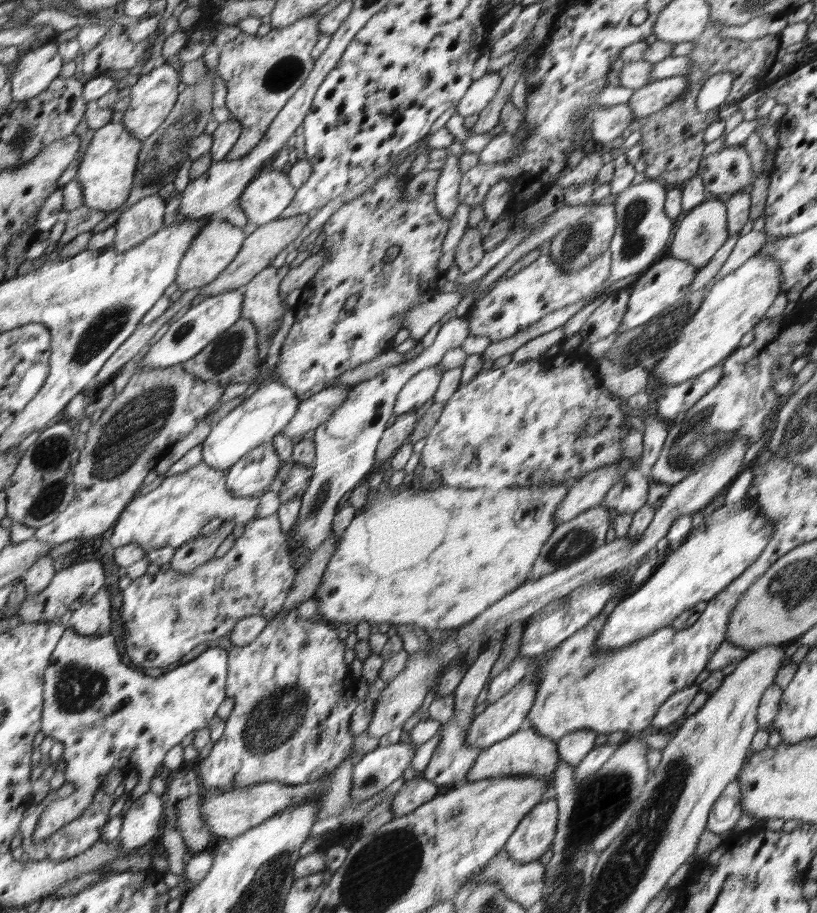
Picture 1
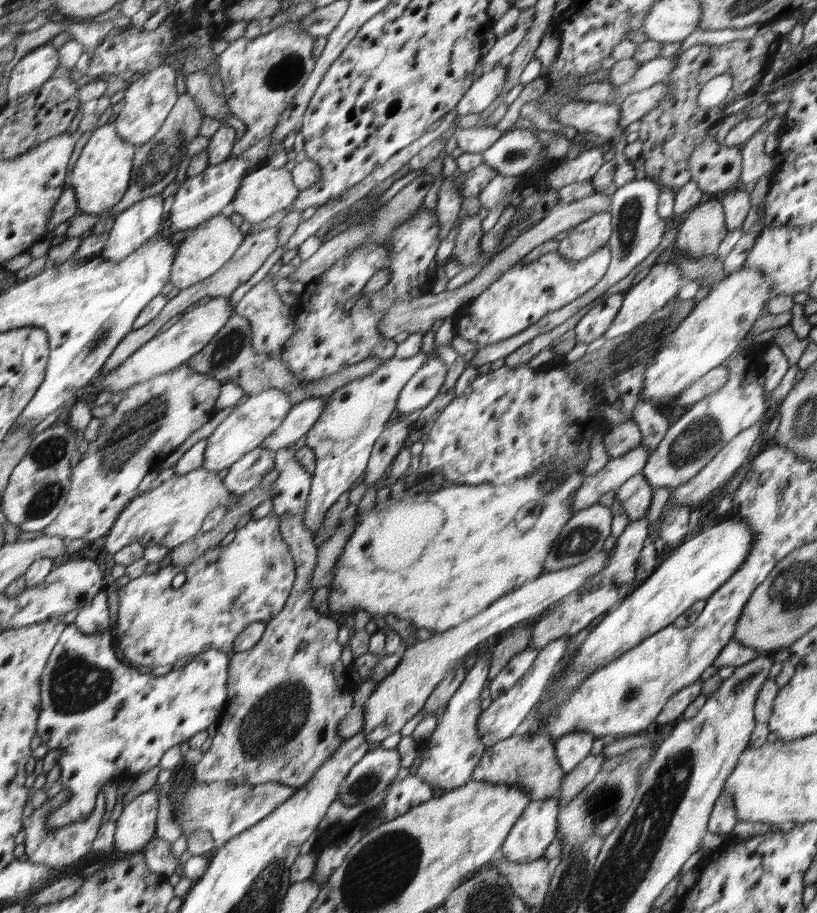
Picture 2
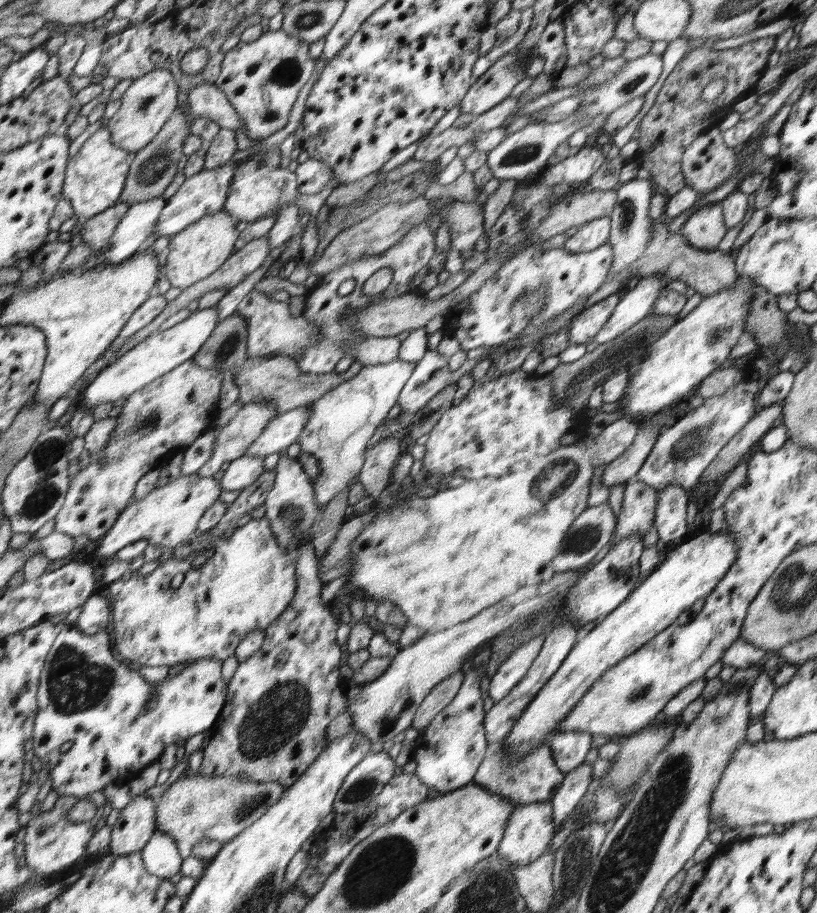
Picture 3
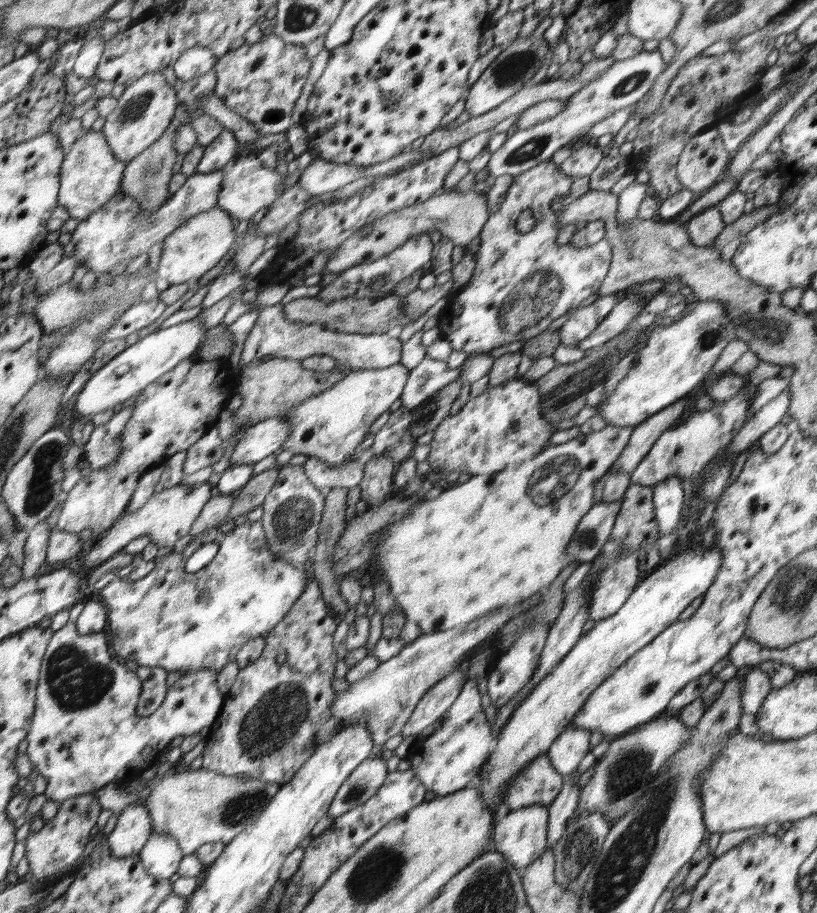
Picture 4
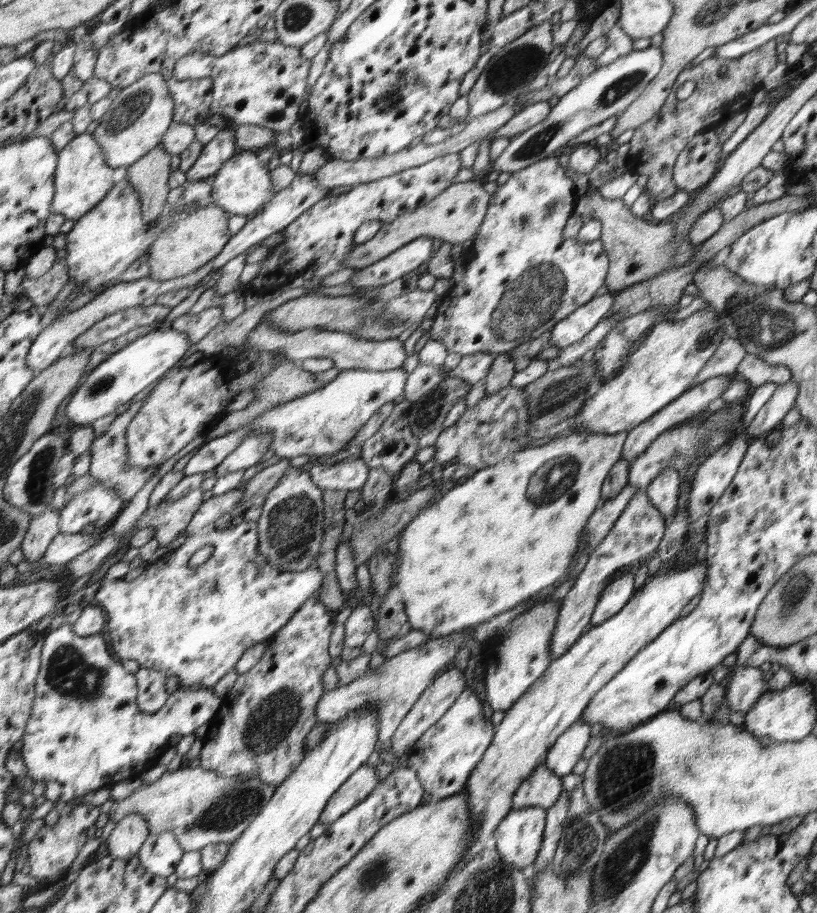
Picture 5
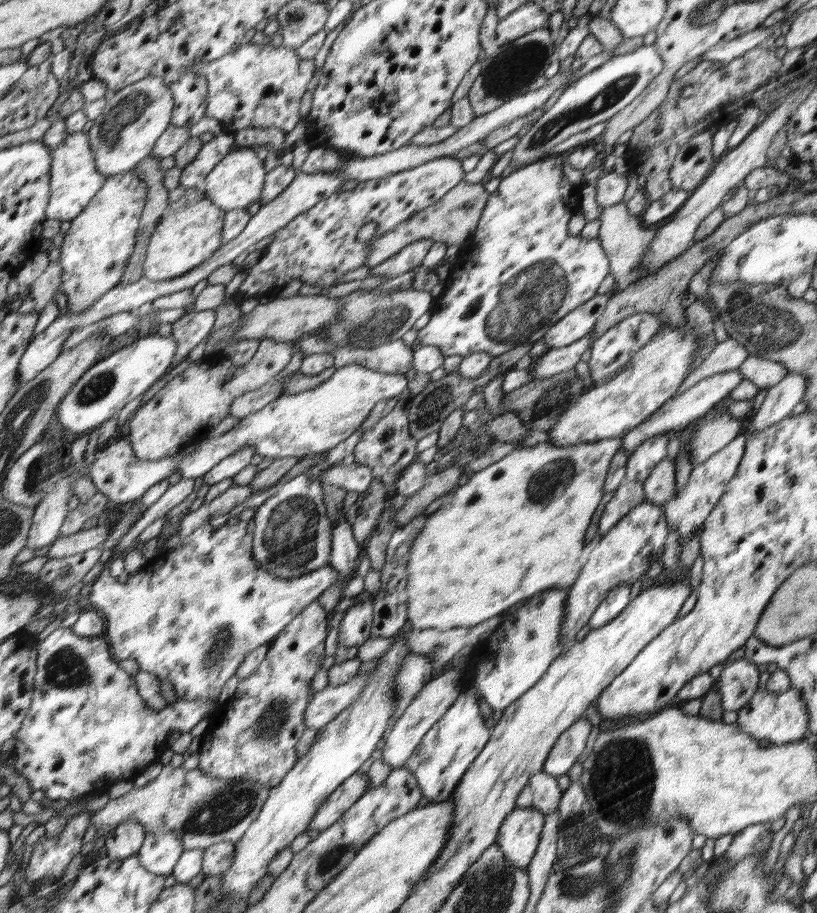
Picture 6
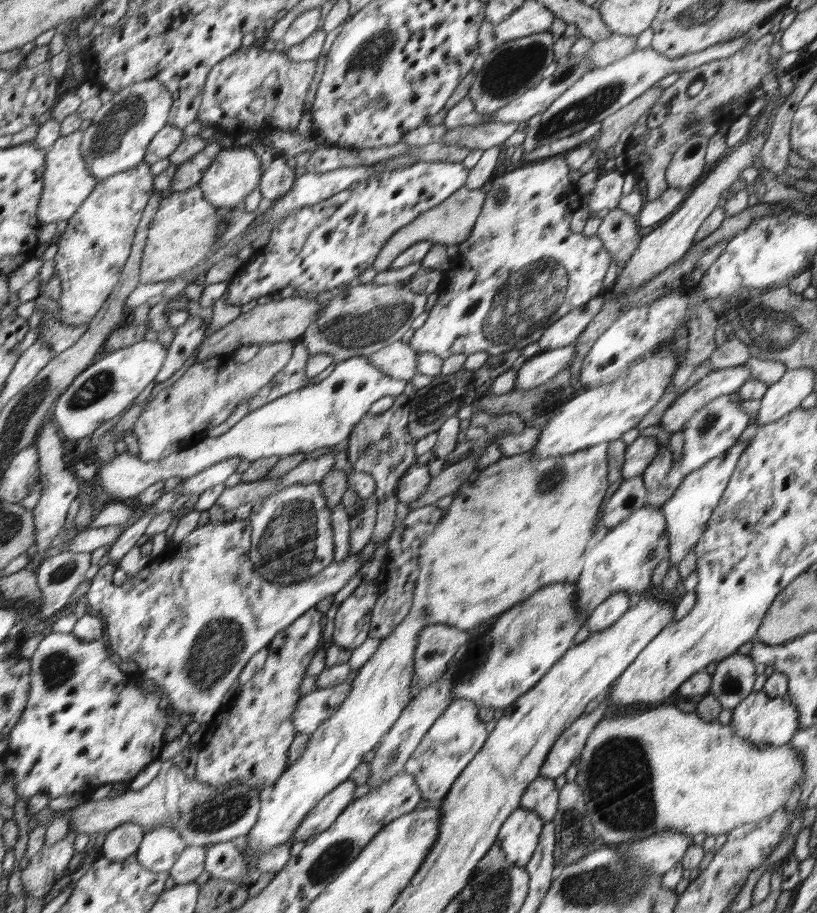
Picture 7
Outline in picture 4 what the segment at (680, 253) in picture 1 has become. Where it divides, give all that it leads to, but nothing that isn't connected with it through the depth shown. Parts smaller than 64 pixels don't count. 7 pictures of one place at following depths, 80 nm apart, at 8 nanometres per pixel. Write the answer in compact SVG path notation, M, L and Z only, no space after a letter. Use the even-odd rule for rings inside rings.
M714 205L691 217L684 226L692 243L701 247L710 247L724 230L725 224L719 206Z

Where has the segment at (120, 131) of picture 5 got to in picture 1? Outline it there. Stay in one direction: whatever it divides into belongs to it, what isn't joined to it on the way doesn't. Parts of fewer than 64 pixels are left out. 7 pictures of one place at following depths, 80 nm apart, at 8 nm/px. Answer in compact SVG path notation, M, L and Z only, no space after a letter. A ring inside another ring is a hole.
M163 63L160 67L153 68L146 75L142 75L131 88L129 105L120 121L124 123L125 129L139 139L147 139L152 133L156 132L165 118L172 112L173 106L180 96L180 93L178 93L179 83L180 74L168 63Z

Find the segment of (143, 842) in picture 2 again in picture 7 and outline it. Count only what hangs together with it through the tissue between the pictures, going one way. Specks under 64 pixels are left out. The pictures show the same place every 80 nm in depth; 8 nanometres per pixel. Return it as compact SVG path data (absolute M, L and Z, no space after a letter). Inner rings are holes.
M126 822L125 825L112 829L105 840L102 851L107 861L125 861L133 857L141 847L146 834L145 828L135 822Z

